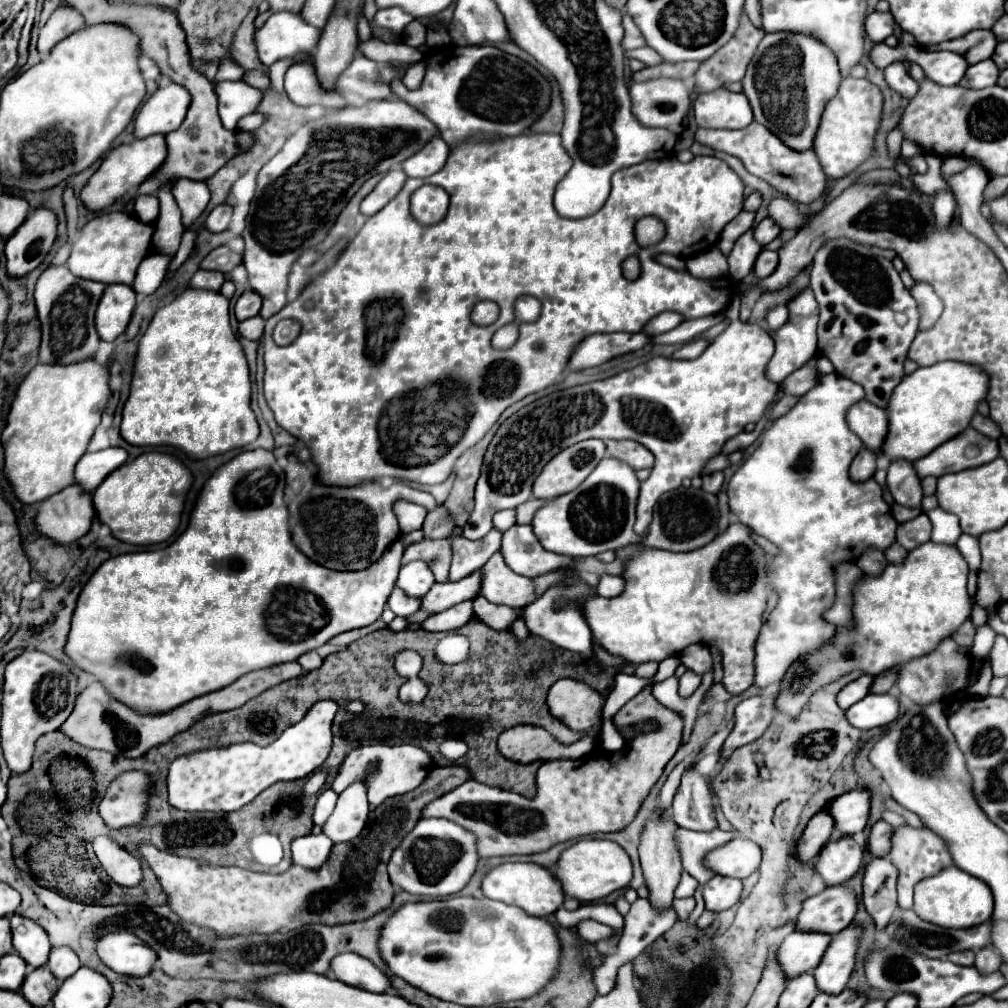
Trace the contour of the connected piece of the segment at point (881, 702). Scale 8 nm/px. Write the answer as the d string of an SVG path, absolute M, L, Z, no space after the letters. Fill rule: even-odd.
M866 695L846 711L846 719L856 729L888 725L898 717L898 699L892 695Z

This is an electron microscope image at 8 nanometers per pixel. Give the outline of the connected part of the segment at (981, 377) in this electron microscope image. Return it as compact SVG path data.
M942 361L932 367L918 367L906 375L894 389L888 405L888 435L882 443L882 453L890 461L916 461L926 457L952 435L970 425L972 415L988 393L988 377L982 369L958 361Z

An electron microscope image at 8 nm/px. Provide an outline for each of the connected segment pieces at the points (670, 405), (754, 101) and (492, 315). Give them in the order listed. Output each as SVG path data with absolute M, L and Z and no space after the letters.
M735 297L724 312L725 317L730 318L730 325L724 333L720 333L708 349L692 361L682 359L670 359L670 357L652 357L646 363L626 369L622 373L616 373L608 379L584 383L578 387L554 391L548 397L542 397L526 407L522 407L518 413L508 417L492 437L486 455L480 479L476 483L476 507L464 525L464 537L466 539L480 539L492 529L492 515L500 509L512 509L520 503L528 501L532 495L532 483L544 469L544 465L558 455L562 449L584 441L598 437L602 441L608 439L634 439L648 447L654 457L656 465L652 467L652 473L646 481L640 483L640 495L638 495L638 507L636 507L636 525L634 531L642 535L648 529L648 523L652 521L652 507L658 501L658 497L666 491L672 491L682 485L682 479L692 479L694 475L700 475L704 463L718 455L722 445L738 435L746 423L758 423L766 409L776 401L778 385L766 377L766 365L774 355L774 341L768 335L766 329L752 323L742 323L739 319L741 301Z
M776 31L766 33L760 41L742 85L758 123L776 133L792 149L812 149L820 113L828 97L836 95L840 79L836 53L828 45L812 35Z
M482 301L474 307L472 321L478 325L490 325L498 319L498 315L500 315L500 307L496 307L492 301Z

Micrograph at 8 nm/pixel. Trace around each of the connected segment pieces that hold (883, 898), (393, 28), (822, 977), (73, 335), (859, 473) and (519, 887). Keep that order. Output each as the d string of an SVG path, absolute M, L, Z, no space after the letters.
M872 859L864 871L864 907L868 915L876 921L878 929L884 929L892 919L896 901L896 869L892 863L882 859Z
M390 7L390 9L378 9L376 15L374 15L374 21L372 25L378 27L378 29L388 29L390 35L394 37L394 43L400 43L402 41L402 33L404 33L404 27L414 21L412 15L404 13L404 9L400 7Z
M848 925L826 949L820 965L812 971L820 993L838 995L844 991L854 965L854 953L860 941L860 927Z
M66 265L48 267L36 283L36 307L42 321L42 363L72 363L86 357L94 357L98 351L98 333L94 329L94 311L104 293L106 285L98 281L88 281L72 275Z
M864 449L854 457L850 465L850 479L854 483L864 483L872 479L874 471L876 471L876 453L872 453L870 449Z
M522 861L504 863L504 865L498 865L496 869L492 869L482 881L482 891L488 899L516 905L516 907L524 909L526 913L532 913L538 917L554 915L566 899L560 879L548 867L538 865L538 863L522 863Z

